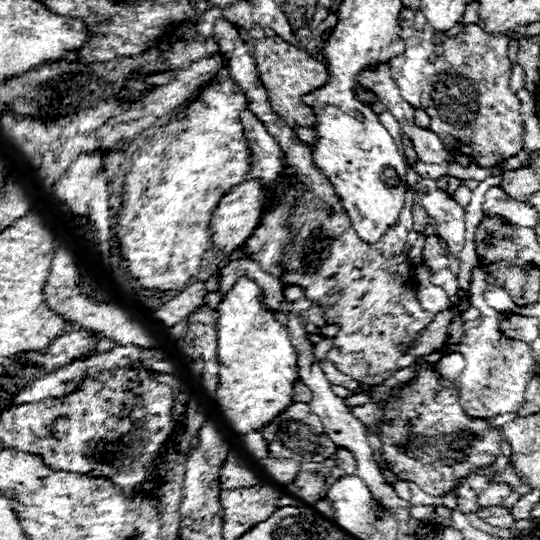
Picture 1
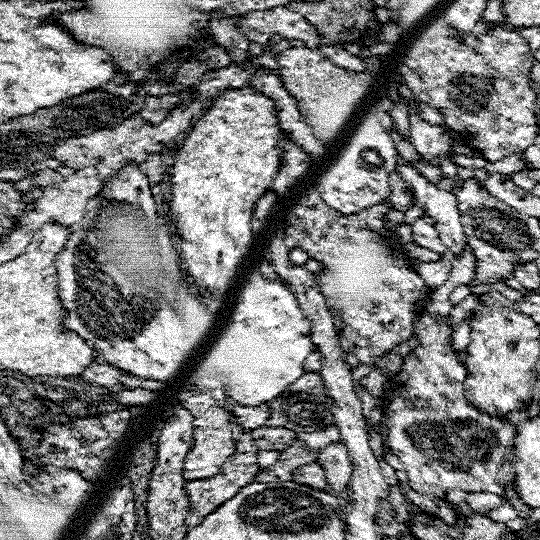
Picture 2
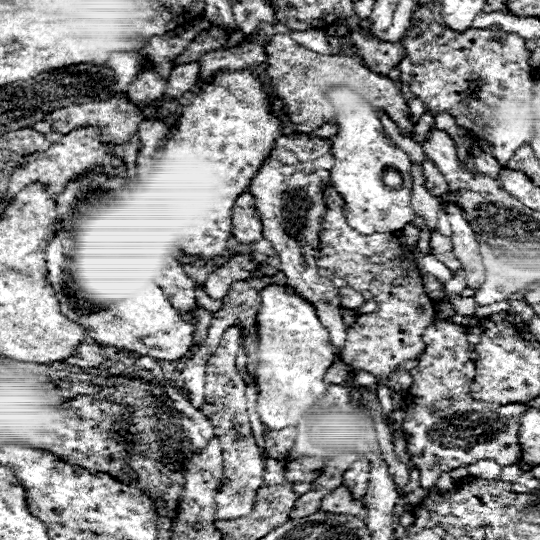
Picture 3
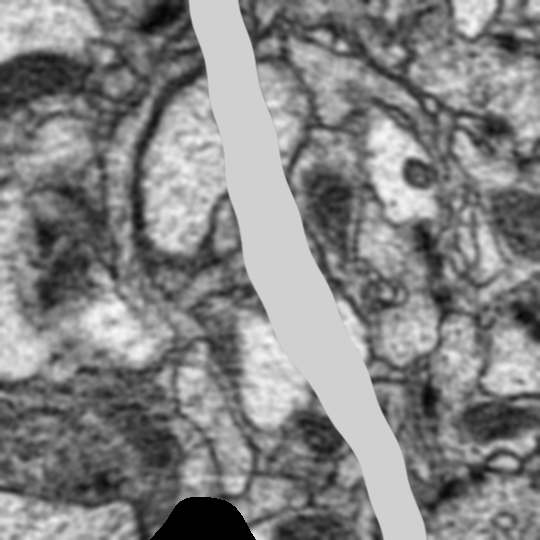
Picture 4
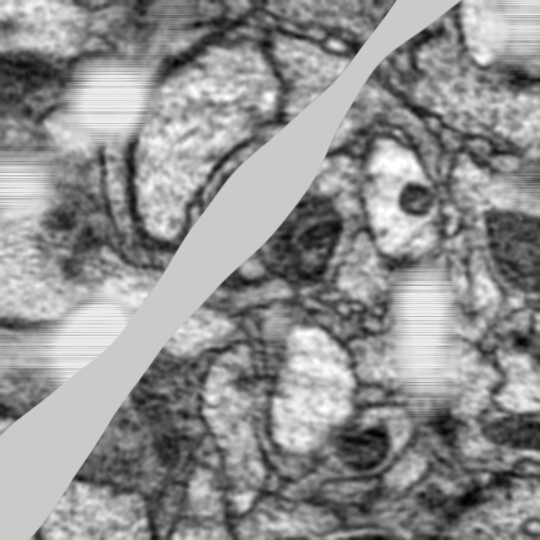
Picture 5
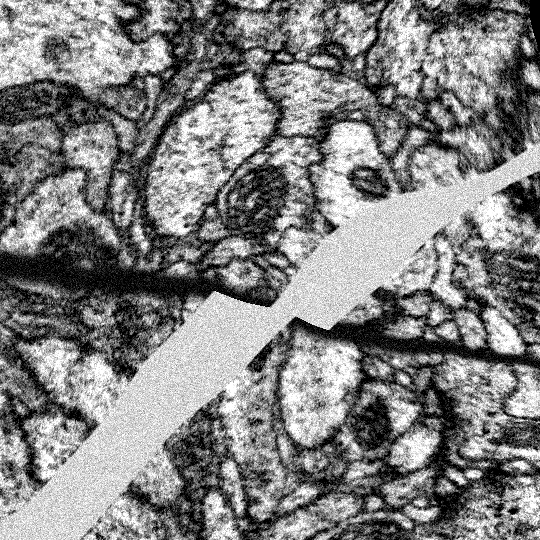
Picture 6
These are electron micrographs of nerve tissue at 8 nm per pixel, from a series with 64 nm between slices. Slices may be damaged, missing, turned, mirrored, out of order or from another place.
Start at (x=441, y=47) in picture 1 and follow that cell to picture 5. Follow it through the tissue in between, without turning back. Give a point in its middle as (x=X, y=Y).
(x=482, y=103)

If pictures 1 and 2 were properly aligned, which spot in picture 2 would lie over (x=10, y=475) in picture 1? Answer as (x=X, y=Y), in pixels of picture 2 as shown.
(x=59, y=492)

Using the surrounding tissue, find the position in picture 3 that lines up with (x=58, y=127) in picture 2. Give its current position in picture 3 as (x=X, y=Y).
(x=50, y=90)

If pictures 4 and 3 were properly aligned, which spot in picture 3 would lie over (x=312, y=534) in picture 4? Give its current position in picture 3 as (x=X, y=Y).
(x=323, y=536)

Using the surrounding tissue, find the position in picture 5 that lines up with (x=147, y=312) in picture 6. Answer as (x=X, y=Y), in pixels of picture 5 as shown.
(x=160, y=384)

